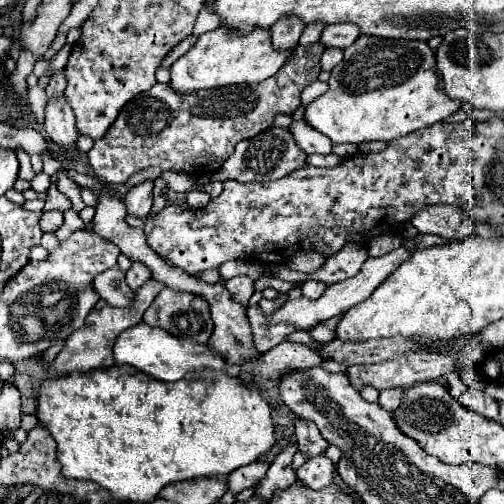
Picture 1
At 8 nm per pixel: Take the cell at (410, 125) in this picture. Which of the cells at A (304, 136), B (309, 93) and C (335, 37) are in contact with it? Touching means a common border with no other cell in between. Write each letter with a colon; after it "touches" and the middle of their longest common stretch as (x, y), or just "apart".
A: touches (318, 131)
B: touches (319, 95)
C: touches (352, 43)

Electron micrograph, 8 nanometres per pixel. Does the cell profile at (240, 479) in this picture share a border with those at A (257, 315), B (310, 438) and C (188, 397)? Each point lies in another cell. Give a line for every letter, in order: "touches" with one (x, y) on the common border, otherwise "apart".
A: apart
B: apart
C: touches (242, 466)

